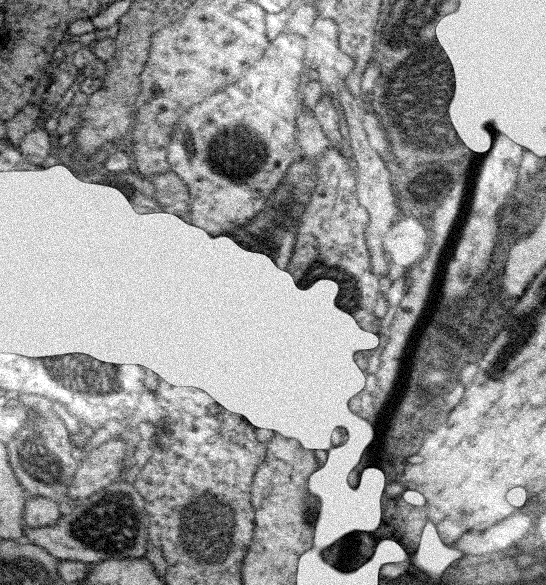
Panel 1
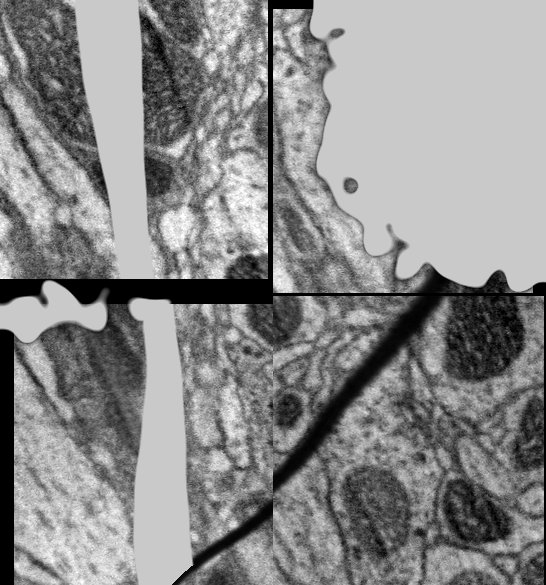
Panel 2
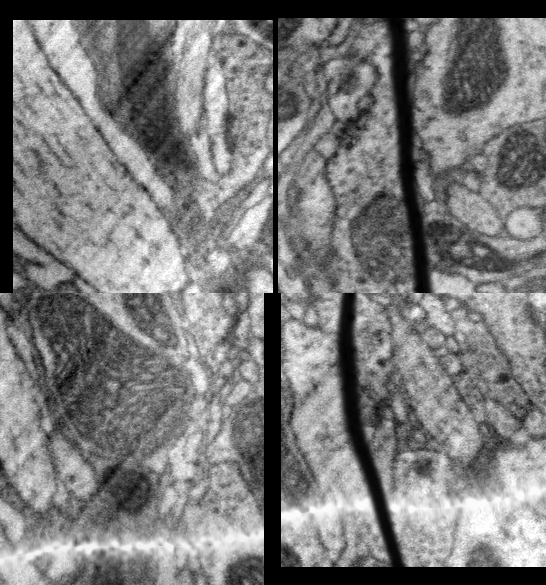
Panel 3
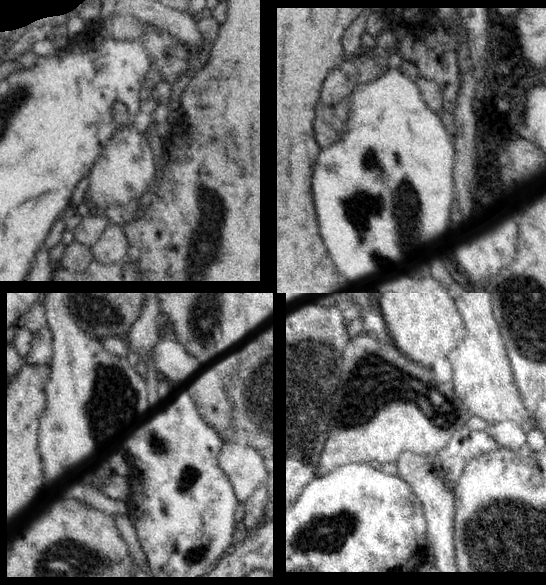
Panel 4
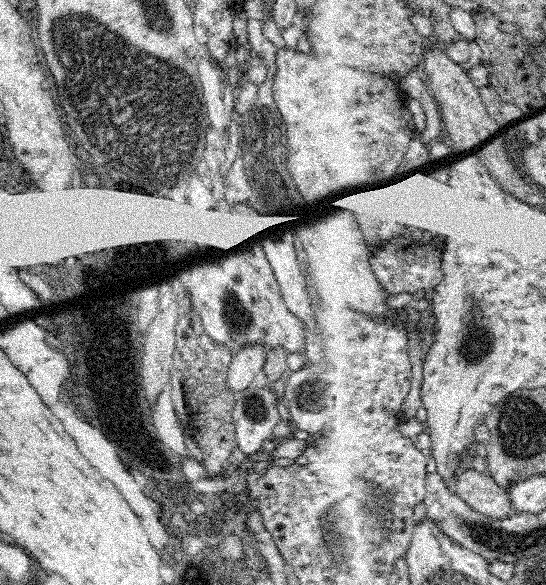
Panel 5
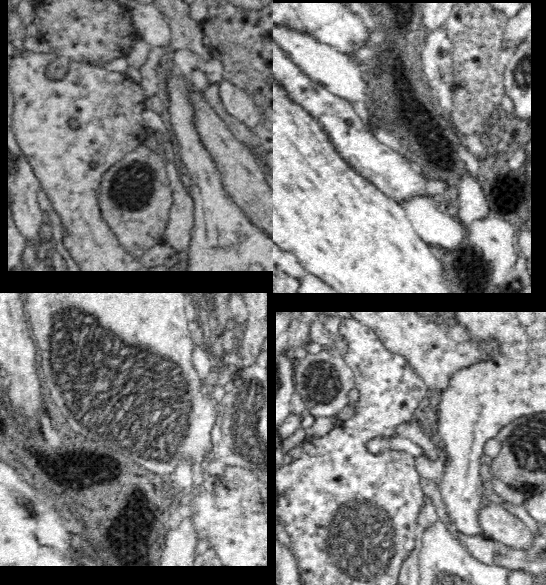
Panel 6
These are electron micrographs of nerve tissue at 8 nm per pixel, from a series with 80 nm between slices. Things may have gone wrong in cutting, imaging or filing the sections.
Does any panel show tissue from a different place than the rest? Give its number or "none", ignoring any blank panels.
4

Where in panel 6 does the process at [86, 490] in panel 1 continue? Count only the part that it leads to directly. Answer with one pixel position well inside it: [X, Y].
[498, 524]

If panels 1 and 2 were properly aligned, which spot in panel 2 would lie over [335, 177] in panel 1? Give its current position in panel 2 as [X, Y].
[241, 162]

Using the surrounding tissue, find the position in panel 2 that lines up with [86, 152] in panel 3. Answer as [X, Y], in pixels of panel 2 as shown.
[52, 448]

